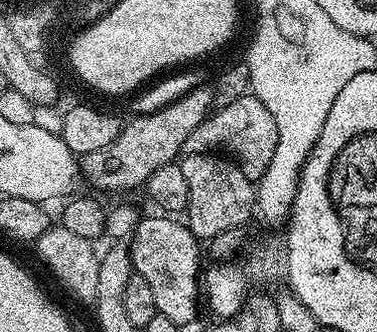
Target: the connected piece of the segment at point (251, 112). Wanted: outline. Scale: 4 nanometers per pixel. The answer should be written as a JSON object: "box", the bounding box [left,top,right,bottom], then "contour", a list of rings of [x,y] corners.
{"box":[185,99,279,182],"contour":[[[236,99],[231,106],[223,106],[210,112],[208,118],[187,138],[185,152],[208,152],[224,154],[234,164],[239,165],[243,174],[254,182],[267,174],[267,166],[271,166],[271,157],[275,155],[275,145],[279,143],[279,130],[275,130],[275,118],[267,111],[267,106],[259,99]]]}

